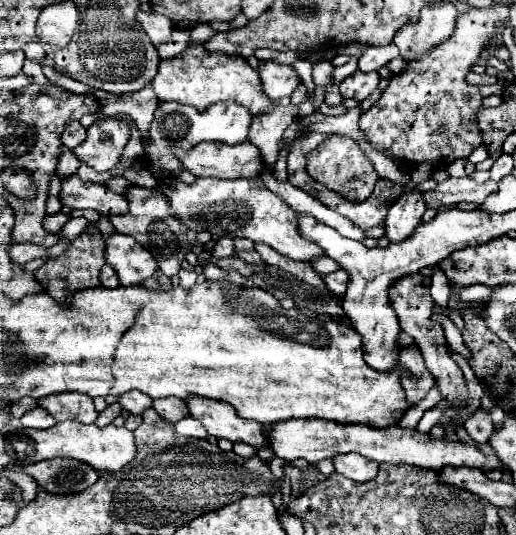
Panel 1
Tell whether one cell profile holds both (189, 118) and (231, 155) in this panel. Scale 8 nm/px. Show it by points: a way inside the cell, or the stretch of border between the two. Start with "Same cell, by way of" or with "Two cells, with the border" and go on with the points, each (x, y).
Two cells, with the border (182, 168), (176, 155), (172, 153), (173, 148), (193, 149), (193, 146), (201, 142), (220, 142), (233, 145), (248, 141)

